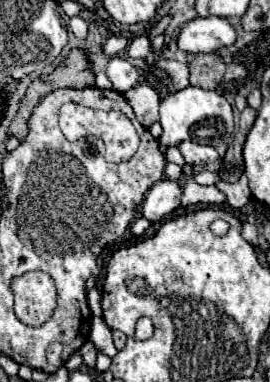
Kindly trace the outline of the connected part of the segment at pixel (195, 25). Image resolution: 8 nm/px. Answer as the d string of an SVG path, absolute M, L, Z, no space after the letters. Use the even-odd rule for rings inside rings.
M197 17L181 27L177 47L185 53L211 53L235 43L235 31L223 17Z

